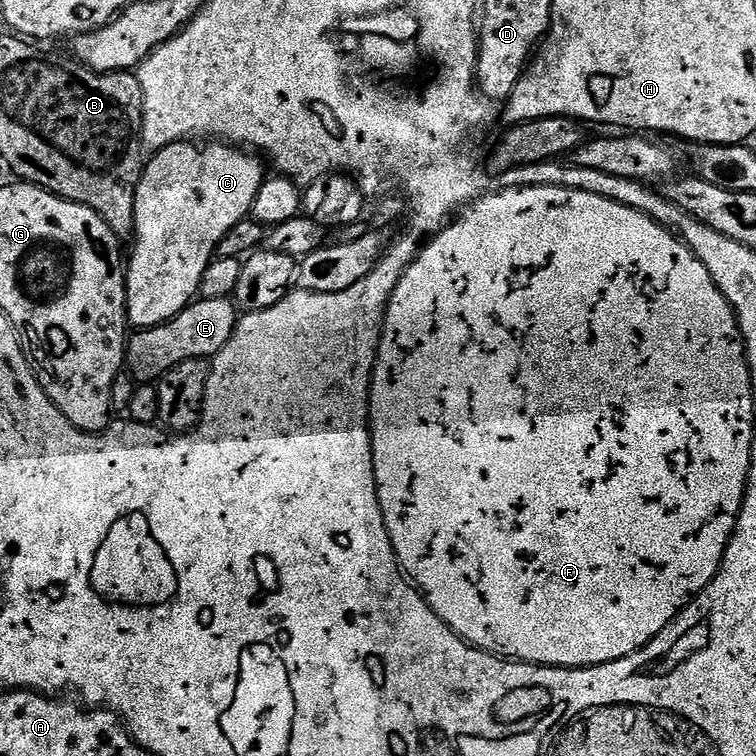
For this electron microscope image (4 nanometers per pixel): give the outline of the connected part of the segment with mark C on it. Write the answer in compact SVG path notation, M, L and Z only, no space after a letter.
M183 142L166 146L145 163L134 202L132 257L127 257L124 281L128 323L133 329L156 328L173 320L197 299L202 274L212 265L222 238L238 222L249 219L254 198L258 198L258 190L266 179L259 159L251 151L224 142Z

